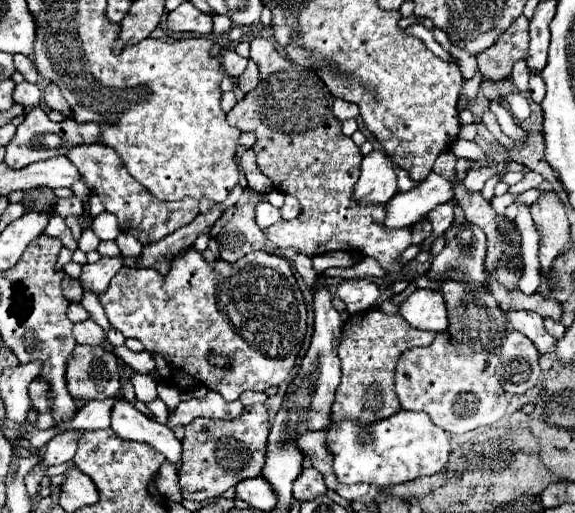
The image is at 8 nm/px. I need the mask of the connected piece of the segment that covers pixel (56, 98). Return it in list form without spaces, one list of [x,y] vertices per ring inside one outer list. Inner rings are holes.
[[[50,83],[50,85],[44,89],[44,101],[46,101],[46,105],[48,105],[50,109],[54,109],[54,111],[60,111],[60,113],[64,113],[64,115],[70,113],[70,107],[68,107],[66,99],[62,97],[60,89],[58,89],[54,83]]]

